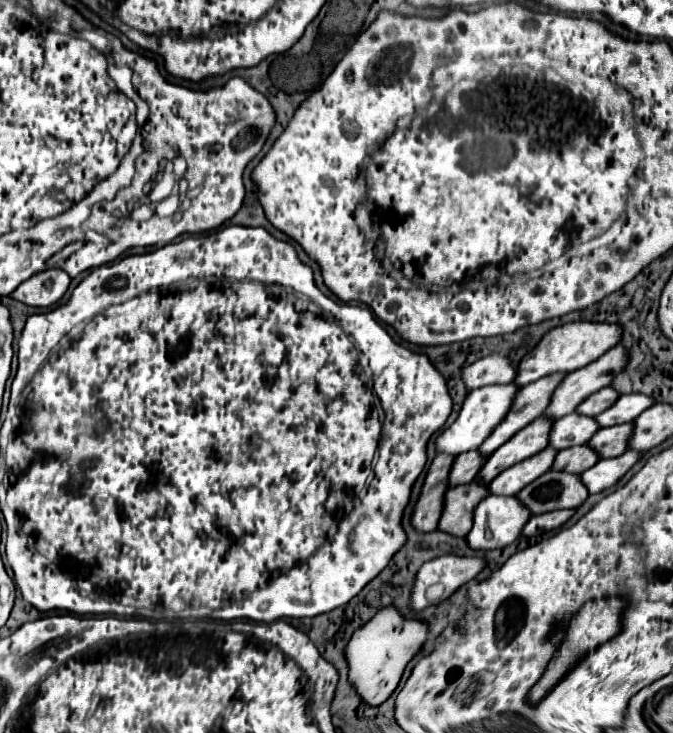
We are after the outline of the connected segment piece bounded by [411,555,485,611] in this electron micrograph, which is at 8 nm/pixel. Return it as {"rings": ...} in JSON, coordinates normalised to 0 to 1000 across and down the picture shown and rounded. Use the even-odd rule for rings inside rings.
{"rings":[[[661,757],[632,768],[617,790],[611,809],[611,828],[626,834],[637,825],[649,825],[667,817],[685,798],[706,790],[721,774],[712,760],[679,760]]]}

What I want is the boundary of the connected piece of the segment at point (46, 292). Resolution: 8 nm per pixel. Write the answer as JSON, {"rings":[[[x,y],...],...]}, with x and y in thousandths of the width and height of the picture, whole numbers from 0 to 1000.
{"rings":[[[67,367],[34,383],[16,405],[46,419],[73,419],[94,405],[103,386],[105,378],[94,367]]]}

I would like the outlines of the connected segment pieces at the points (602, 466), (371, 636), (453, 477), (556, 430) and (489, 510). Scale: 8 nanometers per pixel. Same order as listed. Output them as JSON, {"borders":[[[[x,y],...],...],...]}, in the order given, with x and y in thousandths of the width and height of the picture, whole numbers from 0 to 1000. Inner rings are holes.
{"borders":[[[[932,615],[914,626],[893,626],[884,637],[863,645],[866,659],[875,664],[875,673],[893,673],[896,667],[911,664],[949,626],[955,623],[952,615]]],[[[584,825],[563,831],[557,842],[551,842],[522,866],[510,891],[519,910],[519,932],[527,940],[527,945],[533,945],[542,962],[560,965],[578,954],[578,948],[590,940],[605,905],[626,888],[634,866],[634,847],[605,844],[593,839],[593,834]]],[[[694,615],[694,618],[679,621],[679,626],[676,626],[673,637],[670,637],[667,659],[670,662],[697,659],[700,653],[709,651],[709,645],[721,634],[721,629],[724,629],[724,621],[715,621],[712,615]]],[[[848,563],[822,577],[816,607],[831,615],[854,607],[869,607],[884,593],[884,588],[890,588],[890,577],[881,569]]],[[[730,675],[706,694],[703,722],[694,738],[703,749],[727,752],[762,741],[777,716],[789,708],[789,697],[765,678]]]]}

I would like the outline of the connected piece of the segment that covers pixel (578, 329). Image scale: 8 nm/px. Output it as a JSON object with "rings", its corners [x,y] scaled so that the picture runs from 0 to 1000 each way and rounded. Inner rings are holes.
{"rings":[[[851,438],[851,441],[840,441],[831,446],[822,446],[804,465],[801,471],[783,482],[771,501],[768,501],[768,517],[765,523],[771,528],[786,525],[792,520],[798,520],[801,514],[837,506],[837,509],[848,509],[854,503],[863,503],[866,498],[875,498],[878,492],[890,490],[899,479],[905,479],[908,473],[914,473],[923,465],[923,446],[914,441],[878,441],[878,438]]]}

